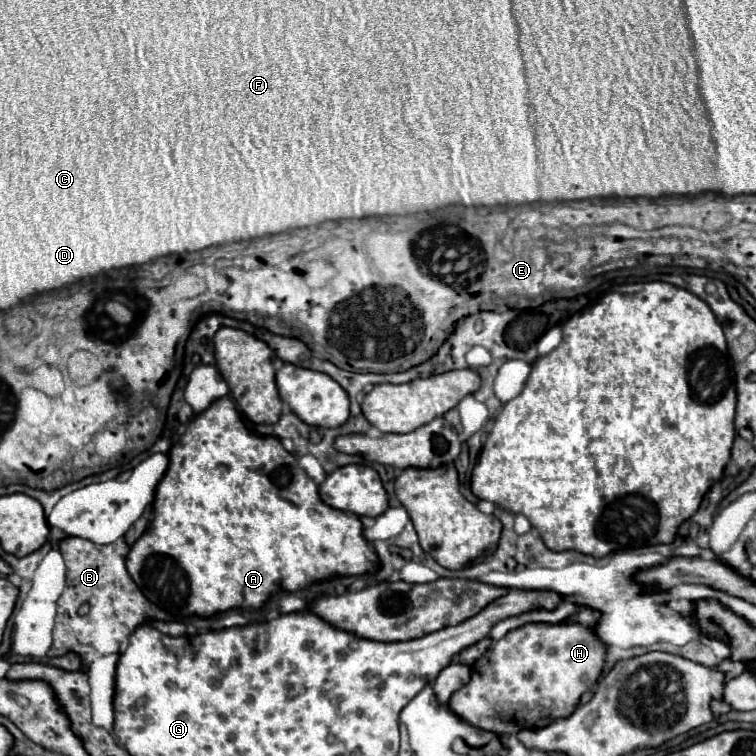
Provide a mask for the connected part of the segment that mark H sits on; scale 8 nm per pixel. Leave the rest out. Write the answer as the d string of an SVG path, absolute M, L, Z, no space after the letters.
M583 606L579 610L579 622L559 626L527 624L511 630L505 638L493 642L471 666L471 682L451 696L451 710L467 724L499 734L517 734L521 728L541 728L557 718L569 716L581 694L597 682L603 670L605 646L591 630L597 618L599 612Z

